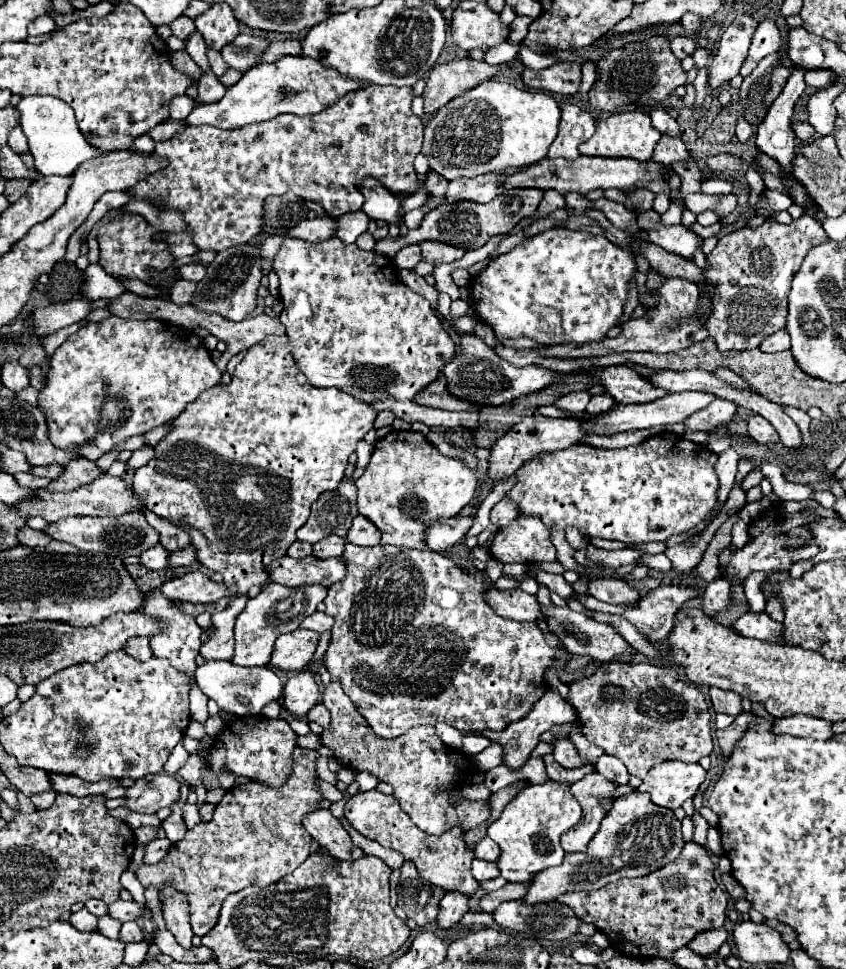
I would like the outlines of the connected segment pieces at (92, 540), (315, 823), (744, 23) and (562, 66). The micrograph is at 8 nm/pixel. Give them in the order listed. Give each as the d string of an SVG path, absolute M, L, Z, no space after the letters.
M128 512L118 518L90 518L90 516L74 516L66 520L58 520L50 526L44 528L46 536L68 542L80 550L86 552L102 552L106 556L118 556L118 558L128 558L128 556L140 556L144 550L152 548L158 544L158 534L148 526L144 514L140 512Z
M320 808L316 812L310 812L304 818L304 828L318 842L320 848L326 848L338 860L356 860L364 856L364 852L352 844L348 832L332 816L330 810Z
M742 14L726 28L720 40L718 54L714 56L710 64L710 72L708 72L710 90L726 86L740 72L748 56L750 40L752 40L756 26L758 22L750 14Z
M556 62L544 70L526 68L522 72L522 82L532 90L548 90L552 94L576 94L582 80L582 70L578 64Z

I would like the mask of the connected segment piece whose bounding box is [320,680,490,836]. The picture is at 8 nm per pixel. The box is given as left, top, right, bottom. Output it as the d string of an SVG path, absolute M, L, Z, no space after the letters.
M332 680L322 696L322 704L332 714L332 724L322 732L322 744L328 746L334 756L340 760L342 766L348 766L350 770L366 770L374 776L378 776L382 782L390 784L394 788L394 798L400 802L402 810L408 812L412 822L426 834L444 834L454 826L460 826L464 832L470 828L482 824L490 816L488 802L468 802L462 800L458 806L452 806L450 792L452 788L438 792L446 784L454 784L468 778L474 766L468 762L468 756L460 750L448 748L434 732L434 726L414 726L410 732L384 740L374 734L374 730L368 726L366 718L360 716L360 712L354 708L350 698L344 694L342 686Z

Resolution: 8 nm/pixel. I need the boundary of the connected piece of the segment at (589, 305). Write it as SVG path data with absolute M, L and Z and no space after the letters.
M550 228L518 244L512 252L492 260L472 282L472 306L476 314L494 328L496 334L506 338L528 336L540 344L598 342L620 320L628 294L628 280L634 276L634 272L634 254L614 246L604 236L592 236L588 232L566 228Z

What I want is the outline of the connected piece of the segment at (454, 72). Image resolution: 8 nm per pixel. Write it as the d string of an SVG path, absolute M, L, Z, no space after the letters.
M464 58L460 62L450 62L436 66L430 72L430 78L424 88L424 111L434 113L444 104L448 104L452 98L460 96L462 92L478 86L480 82L494 78L506 64L502 66L490 66L484 60L476 62L470 58Z

